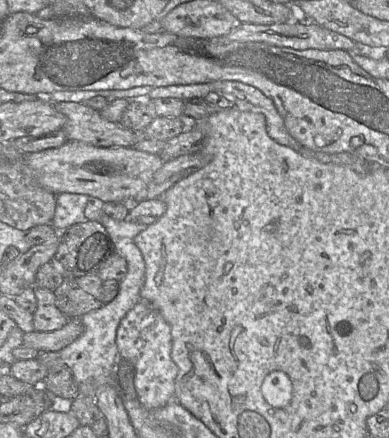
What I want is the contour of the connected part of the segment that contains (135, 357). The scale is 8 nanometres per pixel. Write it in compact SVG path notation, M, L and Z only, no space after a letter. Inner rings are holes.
M140 300L122 318L117 328L118 357L134 367L134 386L137 400L148 409L165 406L174 400L178 367L171 357L172 335L169 324L149 302Z

